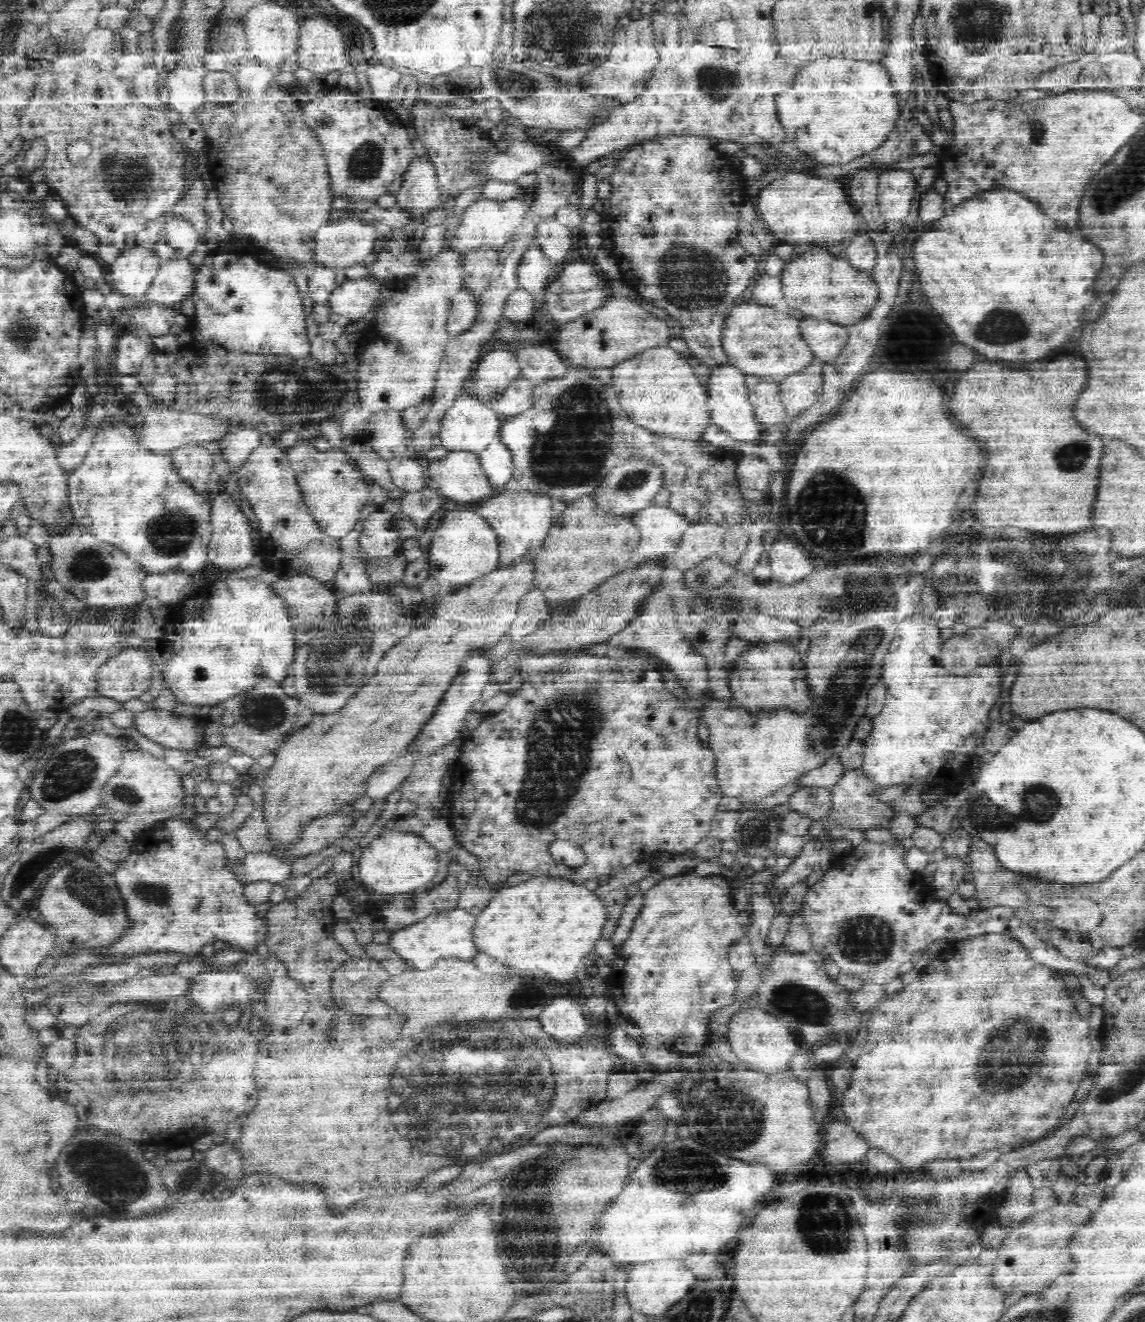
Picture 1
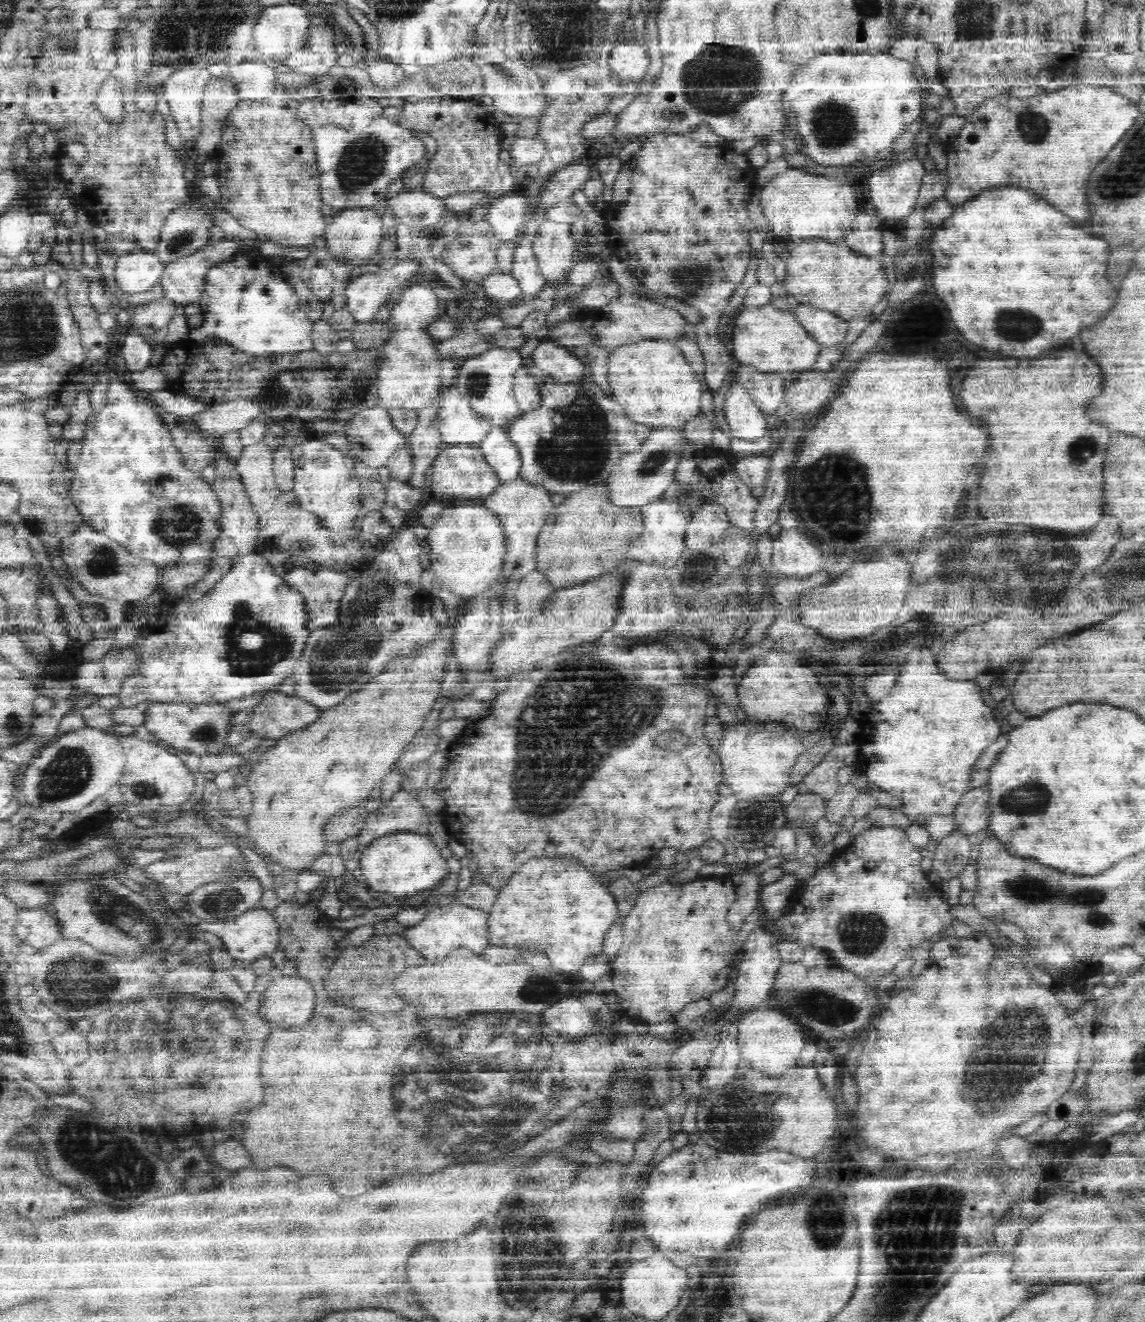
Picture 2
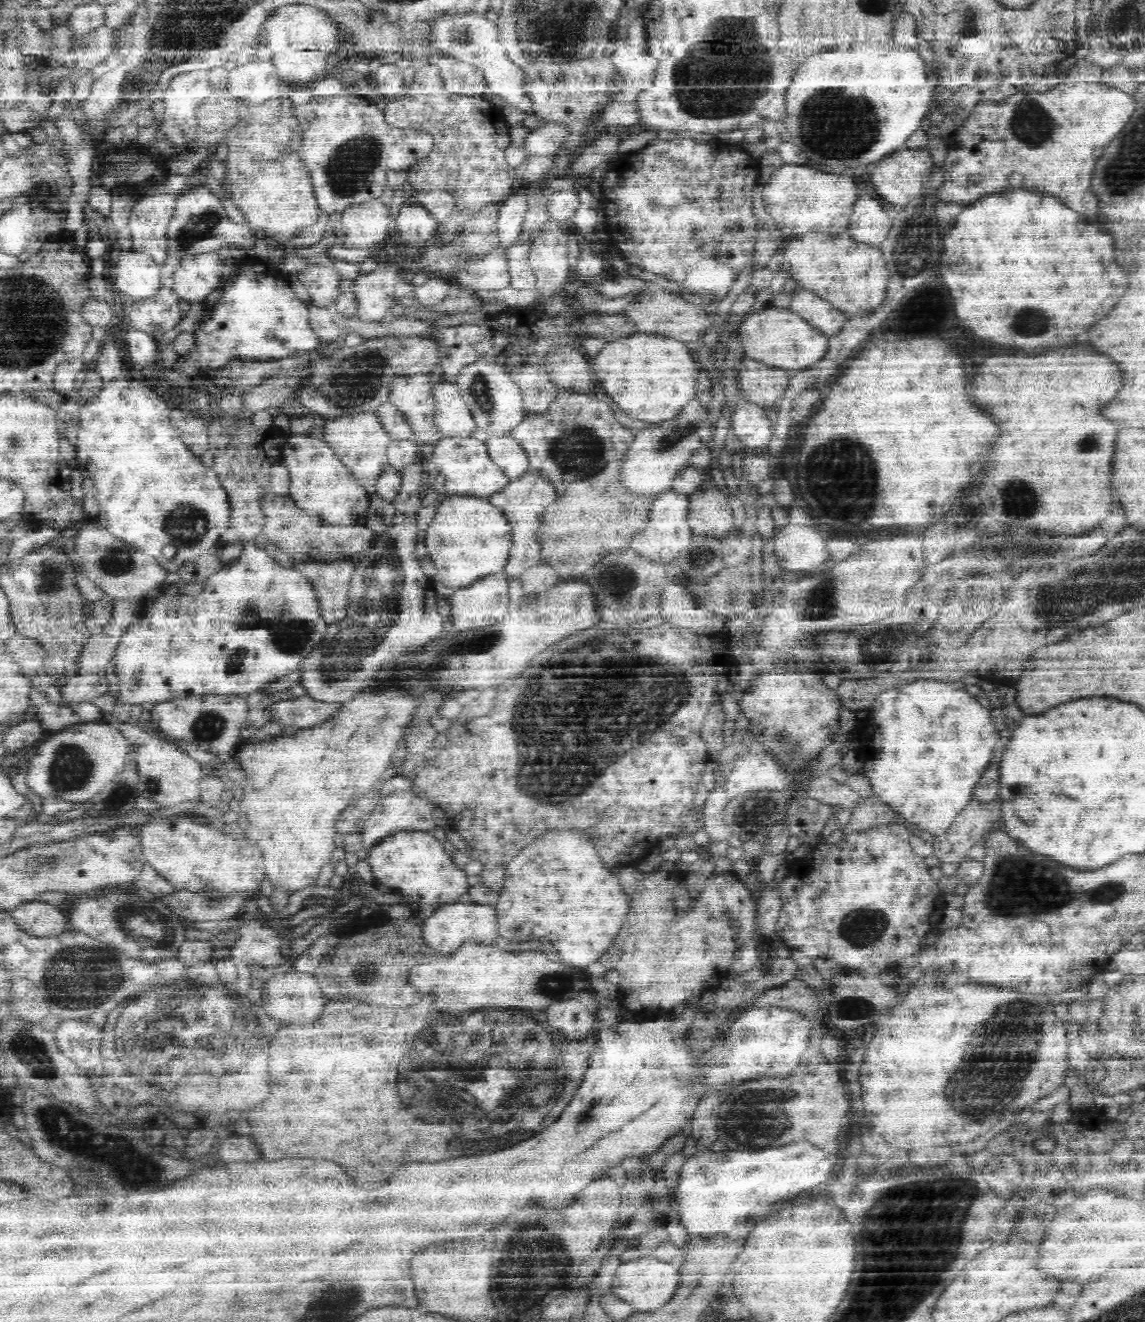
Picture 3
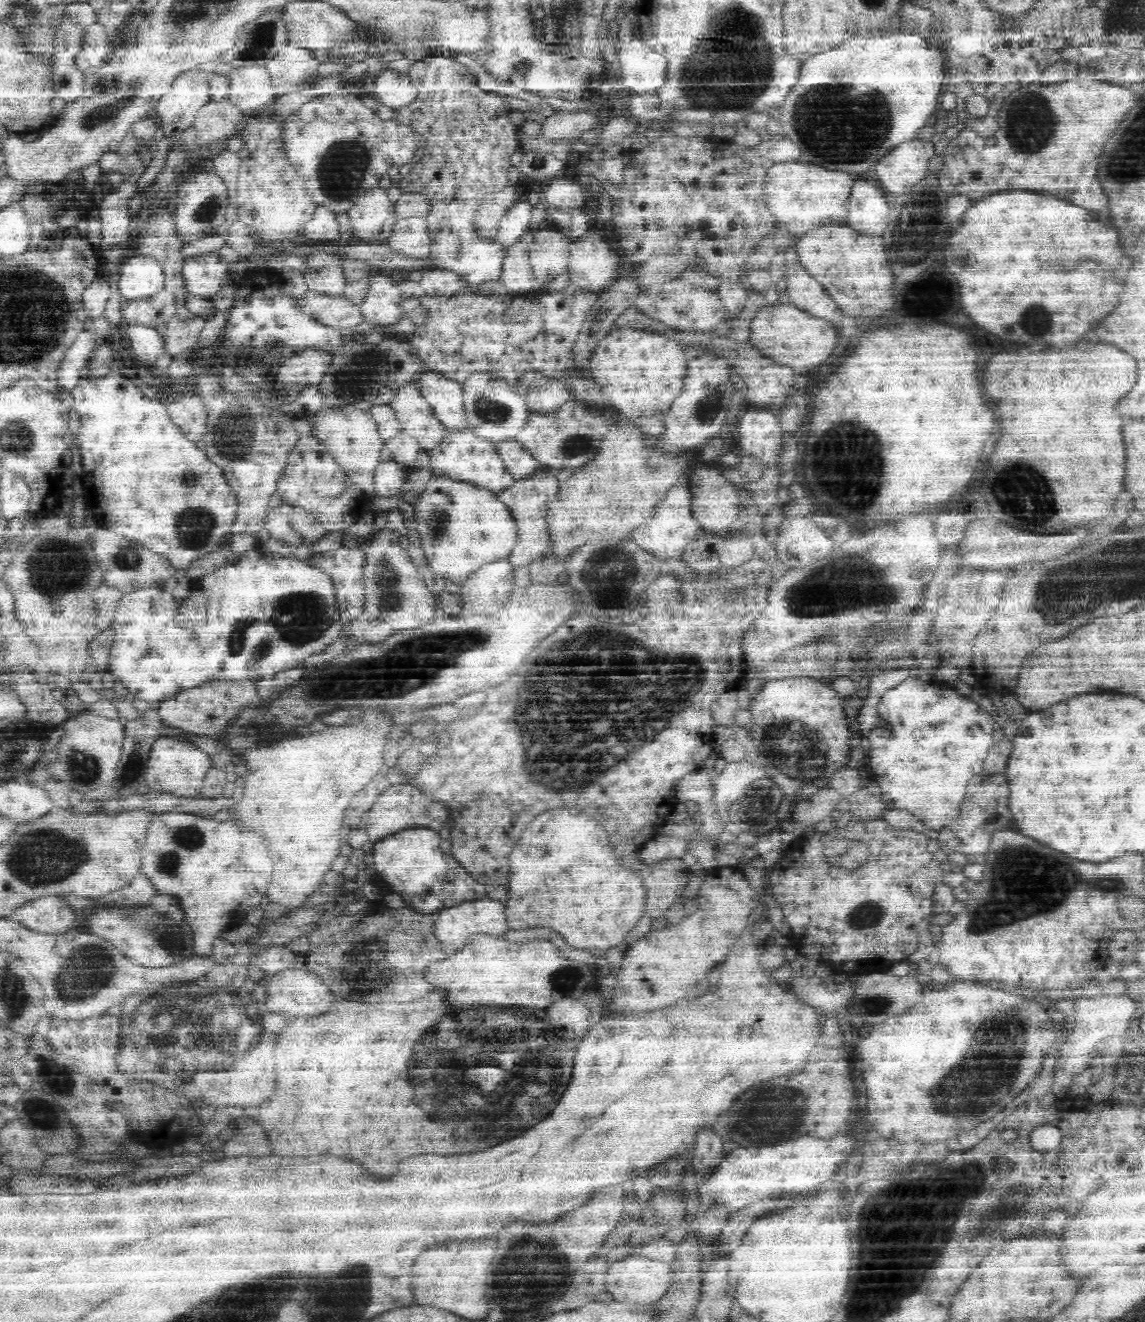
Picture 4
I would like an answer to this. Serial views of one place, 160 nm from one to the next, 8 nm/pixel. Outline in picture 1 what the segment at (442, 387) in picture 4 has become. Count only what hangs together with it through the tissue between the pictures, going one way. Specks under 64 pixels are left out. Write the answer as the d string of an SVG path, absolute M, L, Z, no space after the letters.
M463 389L442 417L441 445L448 451L471 450L479 453L490 444L493 436L499 434L502 425L503 416L500 413Z

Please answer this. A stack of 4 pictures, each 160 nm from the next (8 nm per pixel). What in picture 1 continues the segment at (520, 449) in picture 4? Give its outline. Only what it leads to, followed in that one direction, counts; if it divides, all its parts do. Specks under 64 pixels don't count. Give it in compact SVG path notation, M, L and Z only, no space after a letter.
M499 434L493 436L490 444L479 452L479 459L495 491L504 489L514 474L513 454Z

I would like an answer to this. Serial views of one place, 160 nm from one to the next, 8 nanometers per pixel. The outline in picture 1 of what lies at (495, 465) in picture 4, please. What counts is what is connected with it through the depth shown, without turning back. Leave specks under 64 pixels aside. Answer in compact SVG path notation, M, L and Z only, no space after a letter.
M452 450L441 459L434 459L425 463L427 484L431 489L440 490L442 496L454 502L481 502L494 495L495 489L482 468L479 453L471 450Z

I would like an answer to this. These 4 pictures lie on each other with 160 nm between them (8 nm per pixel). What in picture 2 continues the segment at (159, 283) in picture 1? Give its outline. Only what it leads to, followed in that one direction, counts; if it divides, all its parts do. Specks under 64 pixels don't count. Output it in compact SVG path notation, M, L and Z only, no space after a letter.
M224 239L208 244L196 252L167 263L161 278L164 294L175 303L198 302L202 296L208 271L218 263L226 262L235 256L232 240Z

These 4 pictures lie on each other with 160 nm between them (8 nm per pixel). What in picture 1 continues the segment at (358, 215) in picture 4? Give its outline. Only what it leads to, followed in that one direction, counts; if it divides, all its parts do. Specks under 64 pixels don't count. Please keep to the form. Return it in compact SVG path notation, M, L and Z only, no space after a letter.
M342 217L339 220L327 221L315 234L315 253L311 259L314 264L342 270L356 264L368 263L379 251L383 238L375 227L376 223L363 222L360 217Z

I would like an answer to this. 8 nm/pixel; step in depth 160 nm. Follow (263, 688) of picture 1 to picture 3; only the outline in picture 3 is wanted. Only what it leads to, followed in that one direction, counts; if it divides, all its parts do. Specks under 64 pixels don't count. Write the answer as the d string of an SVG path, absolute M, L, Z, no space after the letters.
M311 696L294 700L280 701L273 708L272 719L281 721L287 726L310 728L324 724L342 708L340 702L318 702Z

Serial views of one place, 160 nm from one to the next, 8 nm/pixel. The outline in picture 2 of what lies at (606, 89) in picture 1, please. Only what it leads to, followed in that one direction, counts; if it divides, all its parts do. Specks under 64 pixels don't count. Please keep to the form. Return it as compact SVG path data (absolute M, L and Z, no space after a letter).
M634 40L618 43L611 54L610 67L622 80L642 78L648 66L650 67L648 53Z

